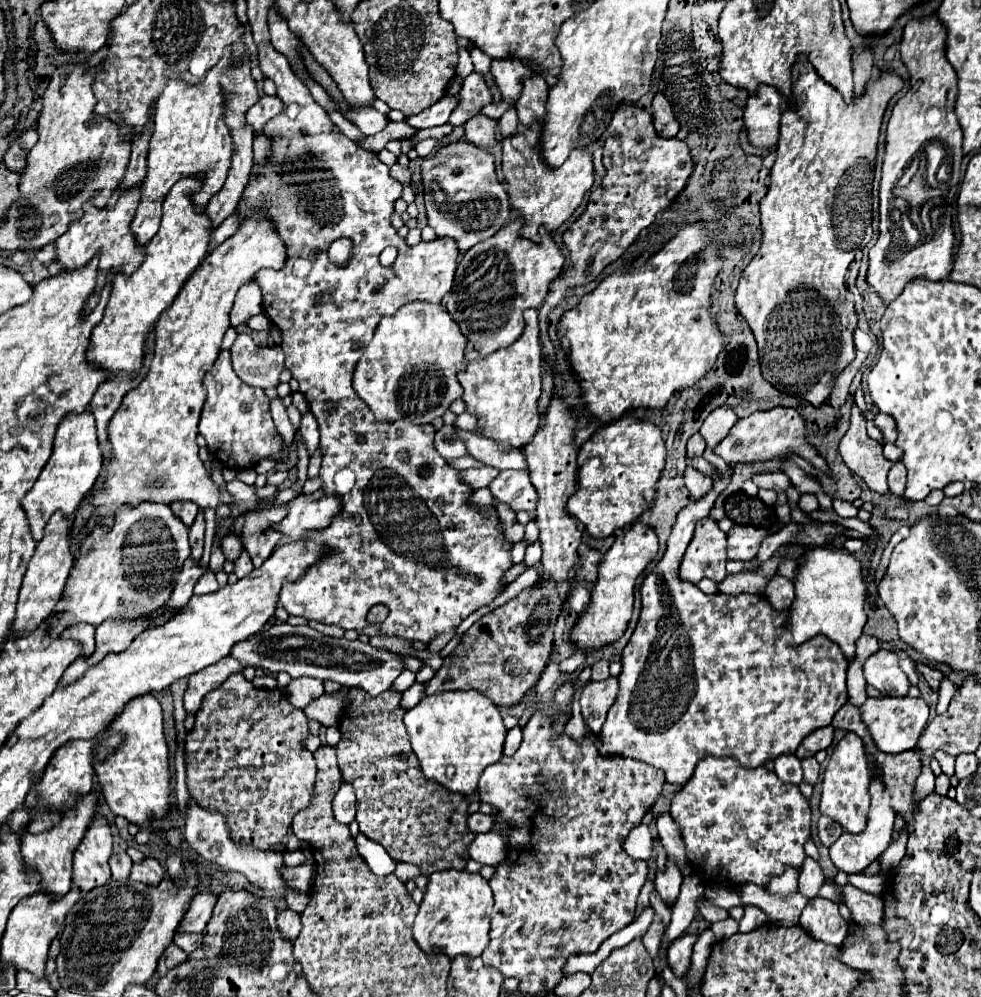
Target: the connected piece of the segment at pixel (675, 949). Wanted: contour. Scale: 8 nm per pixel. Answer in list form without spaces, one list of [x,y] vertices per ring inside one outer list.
[[[684,934],[680,938],[676,938],[670,948],[668,948],[668,962],[670,962],[670,968],[676,976],[680,978],[686,978],[688,970],[690,970],[690,964],[692,964],[692,946],[696,942],[696,936],[694,934]]]

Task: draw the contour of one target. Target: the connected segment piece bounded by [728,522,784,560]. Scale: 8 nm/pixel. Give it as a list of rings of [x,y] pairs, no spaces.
[[[778,522],[770,530],[766,528],[756,528],[756,526],[742,526],[734,524],[734,528],[728,532],[728,558],[730,560],[752,560],[758,554],[760,542],[770,536],[780,532],[784,522]]]

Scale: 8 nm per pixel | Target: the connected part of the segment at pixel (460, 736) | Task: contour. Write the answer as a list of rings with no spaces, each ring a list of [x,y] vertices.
[[[476,690],[436,692],[426,696],[418,706],[404,714],[404,724],[424,776],[452,792],[476,792],[478,778],[484,768],[502,758],[506,728],[502,724],[500,710],[488,696]]]

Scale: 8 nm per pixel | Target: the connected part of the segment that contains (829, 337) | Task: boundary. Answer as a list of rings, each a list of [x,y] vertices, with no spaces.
[[[798,58],[794,64],[794,108],[782,114],[780,140],[776,146],[776,162],[770,172],[768,194],[760,202],[762,214],[762,246],[740,278],[736,292],[736,310],[748,322],[760,354],[762,376],[780,392],[798,396],[812,406],[822,406],[834,386],[834,376],[854,360],[852,332],[858,324],[854,304],[846,300],[844,276],[854,260],[856,250],[864,248],[872,238],[872,180],[874,158],[880,124],[888,102],[902,90],[902,78],[896,74],[880,74],[878,82],[868,82],[862,98],[846,104],[834,88],[830,88],[806,62]]]

